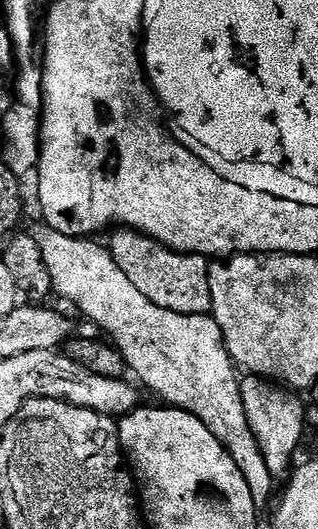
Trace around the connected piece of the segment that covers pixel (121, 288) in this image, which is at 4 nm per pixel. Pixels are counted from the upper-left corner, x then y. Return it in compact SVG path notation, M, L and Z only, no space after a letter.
M39 225L38 228L32 231L36 245L40 245L40 253L44 253L44 263L48 265L48 271L52 273L52 281L54 282L55 292L60 296L63 295L70 303L75 303L80 310L83 311L82 315L87 320L95 322L100 325L107 336L112 340L115 347L121 351L123 357L126 358L126 366L131 372L135 371L136 374L142 378L141 386L147 387L150 391L155 391L159 395L163 404L176 407L180 411L187 411L189 415L195 415L198 420L218 438L221 443L226 446L231 457L236 461L236 465L240 469L240 473L244 473L244 481L248 481L248 489L252 493L252 501L260 509L265 508L265 503L269 501L270 494L274 491L274 483L276 477L272 473L268 473L268 465L264 461L262 451L258 448L256 437L252 433L252 429L248 425L248 417L244 413L244 401L242 400L242 384L240 382L240 371L234 362L234 358L228 353L224 337L220 333L220 325L216 325L216 321L210 315L185 315L184 313L172 313L172 309L160 309L160 305L152 305L152 301L148 301L148 297L144 297L144 293L140 293L140 289L136 289L136 285L132 285L132 281L128 281L128 276L120 269L120 265L116 265L116 261L110 256L109 250L105 246L102 247L98 243L90 243L94 241L87 241L85 238L76 235L65 235L56 229Z

